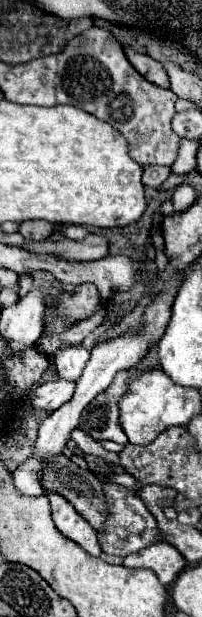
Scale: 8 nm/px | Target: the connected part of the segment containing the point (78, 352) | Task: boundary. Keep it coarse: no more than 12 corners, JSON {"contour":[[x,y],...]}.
{"contour":[[83,344],[53,352],[61,378],[79,378],[89,360]]}

